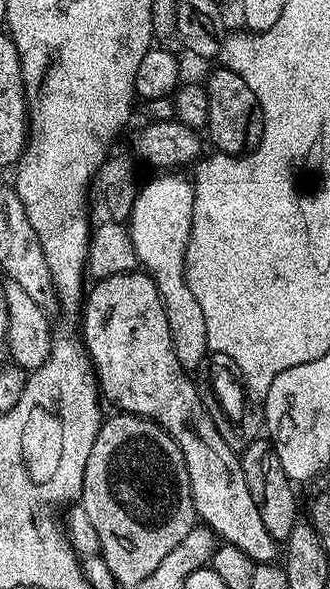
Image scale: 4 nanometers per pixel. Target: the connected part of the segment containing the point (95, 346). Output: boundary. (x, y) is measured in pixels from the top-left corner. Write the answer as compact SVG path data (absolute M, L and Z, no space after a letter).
M132 272L130 274L114 274L108 278L100 278L94 283L95 287L90 287L89 293L85 298L85 305L82 307L81 315L83 314L83 334L81 340L87 347L87 354L91 357L91 364L95 367L95 376L99 383L99 388L104 399L107 398L115 405L122 413L136 414L142 418L152 418L155 423L161 428L165 428L165 432L169 432L169 436L173 436L177 440L177 444L181 448L181 452L185 456L185 464L189 468L189 484L193 492L193 504L198 521L207 529L212 530L226 545L236 546L241 548L241 552L245 552L255 563L260 562L275 562L280 557L281 550L275 547L277 541L276 535L270 534L267 526L261 520L260 506L255 503L253 496L249 492L249 484L245 480L245 472L243 471L243 463L240 455L233 448L229 448L229 444L225 444L225 440L221 436L221 432L217 432L217 424L213 424L213 420L209 416L209 412L205 412L205 408L201 404L201 396L195 387L195 378L186 370L177 360L177 352L173 352L173 340L169 332L169 320L167 313L163 307L163 301L159 295L159 289L150 274L146 272Z

